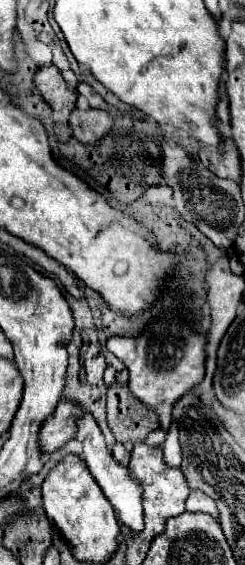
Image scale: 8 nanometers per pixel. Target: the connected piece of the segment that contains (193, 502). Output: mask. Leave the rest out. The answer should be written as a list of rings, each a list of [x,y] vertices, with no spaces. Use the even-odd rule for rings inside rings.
[[[191,491],[189,493],[189,497],[185,501],[185,509],[187,511],[205,511],[211,517],[219,519],[219,511],[215,507],[215,501],[211,501],[211,497],[207,497],[205,493],[199,493],[199,491]]]

